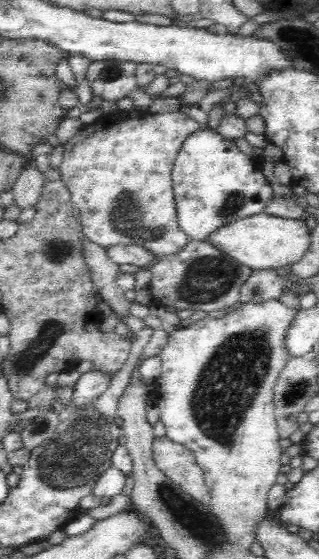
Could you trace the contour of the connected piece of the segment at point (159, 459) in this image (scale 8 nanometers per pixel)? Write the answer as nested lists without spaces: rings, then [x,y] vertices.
[[[166,436],[155,437],[150,447],[156,468],[192,499],[201,502],[208,488],[203,469],[195,460],[195,455],[181,443],[174,443]]]

